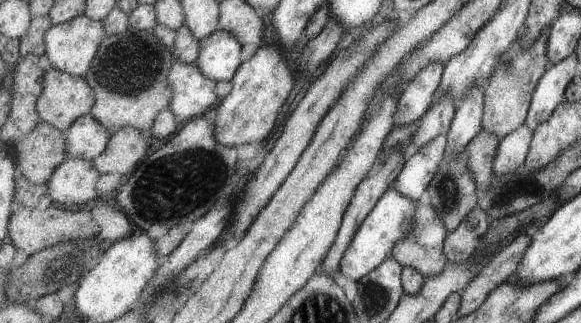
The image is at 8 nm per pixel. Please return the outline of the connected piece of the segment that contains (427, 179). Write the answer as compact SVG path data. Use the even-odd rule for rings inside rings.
M447 134L436 137L425 147L412 150L397 179L397 191L419 202L427 198L431 182L446 157Z

